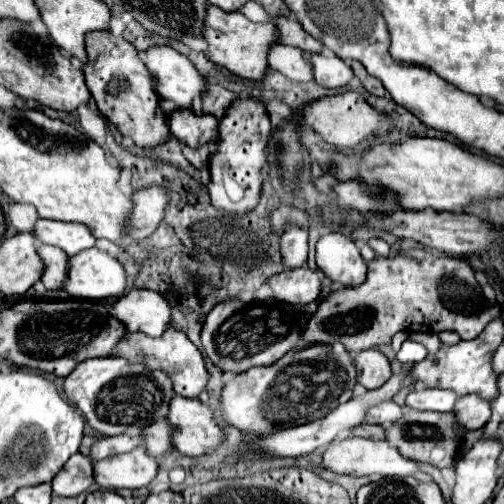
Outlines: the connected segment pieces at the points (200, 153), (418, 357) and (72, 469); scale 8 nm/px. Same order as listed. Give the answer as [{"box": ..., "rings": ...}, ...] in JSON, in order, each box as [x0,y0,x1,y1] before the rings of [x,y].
[{"box":[183,146,209,170],"rings":[[[183,146],[183,156],[197,168],[197,170],[203,170],[207,168],[207,162],[209,162],[209,150],[199,146],[199,148],[189,148],[189,146]]]},{"box":[397,342,427,368],"rings":[[[403,342],[401,350],[397,352],[397,360],[399,360],[405,368],[409,368],[411,364],[421,362],[425,356],[427,356],[425,346],[423,346],[423,344],[415,344],[415,342]]]},{"box":[53,454,95,496],"rings":[[[75,454],[53,478],[53,494],[57,496],[79,496],[87,492],[95,482],[93,478],[93,462],[85,460],[85,456]]]}]

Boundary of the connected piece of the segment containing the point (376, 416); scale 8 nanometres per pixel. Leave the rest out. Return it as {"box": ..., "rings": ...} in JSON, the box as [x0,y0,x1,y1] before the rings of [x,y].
{"box":[367,400,403,426],"rings":[[[387,400],[387,402],[381,402],[379,406],[371,408],[367,412],[367,422],[369,424],[379,424],[379,426],[385,426],[385,424],[395,424],[397,420],[401,420],[403,416],[403,410],[401,406],[397,406],[393,400]]]}

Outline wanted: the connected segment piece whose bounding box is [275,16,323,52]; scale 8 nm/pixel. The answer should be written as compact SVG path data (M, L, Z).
M277 16L275 28L277 28L277 38L281 44L289 44L289 46L301 48L305 52L321 52L323 50L323 44L319 40L315 40L311 34L307 34L299 22L293 22L285 16Z

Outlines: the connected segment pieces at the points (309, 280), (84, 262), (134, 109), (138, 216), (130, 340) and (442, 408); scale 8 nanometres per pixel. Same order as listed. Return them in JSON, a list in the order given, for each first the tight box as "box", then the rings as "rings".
[{"box":[267,266,323,304],"rings":[[[305,266],[283,270],[281,274],[273,276],[267,284],[271,286],[277,300],[289,304],[309,304],[317,300],[323,290],[323,280],[319,278],[319,274]]]},{"box":[65,248,127,300],"rings":[[[89,248],[69,258],[65,290],[71,298],[105,300],[121,298],[127,288],[127,272],[117,258]]]},{"box":[85,30,169,148],"rings":[[[95,30],[85,34],[85,50],[85,82],[101,114],[139,148],[155,148],[167,142],[169,128],[165,124],[165,114],[159,108],[159,96],[153,92],[153,76],[149,76],[137,48],[125,38],[113,36],[109,30]]]},{"box":[129,186,171,240],"rings":[[[147,186],[137,190],[133,194],[133,200],[135,200],[135,208],[131,216],[129,236],[133,240],[143,240],[159,228],[171,198],[163,186]]]},{"box":[111,328,209,398],"rings":[[[167,328],[159,338],[151,338],[151,336],[145,336],[141,332],[129,332],[121,340],[121,344],[117,344],[117,348],[111,354],[127,358],[133,364],[143,362],[147,368],[163,370],[173,380],[175,392],[185,396],[185,398],[197,398],[209,382],[209,372],[205,368],[201,352],[197,350],[197,346],[183,332],[173,330],[173,328]]]},{"box":[407,388,459,412],"rings":[[[425,388],[425,390],[413,390],[407,396],[407,406],[417,410],[437,410],[437,412],[453,412],[455,402],[459,394],[453,390],[443,388]]]}]

